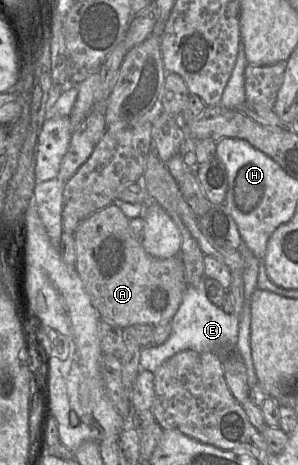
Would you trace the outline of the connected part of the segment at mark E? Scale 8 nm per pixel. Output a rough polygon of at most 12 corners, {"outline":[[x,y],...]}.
{"outline":[[187,286],[164,343],[141,349],[154,373],[188,349],[236,350],[239,317]]}

